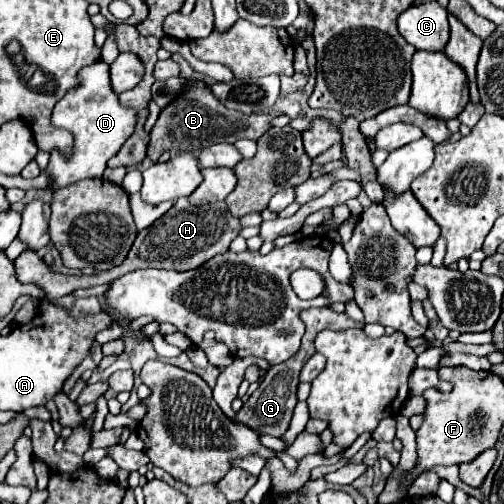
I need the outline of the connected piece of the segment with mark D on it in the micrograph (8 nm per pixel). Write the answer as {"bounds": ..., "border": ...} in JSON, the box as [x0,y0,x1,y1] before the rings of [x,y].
{"bounds":[47,61,137,189],"border":[[[101,61],[93,67],[81,69],[79,79],[79,87],[67,91],[67,95],[53,109],[53,125],[63,127],[75,135],[75,153],[71,159],[65,159],[59,151],[51,153],[47,175],[53,181],[53,189],[89,177],[103,177],[105,163],[119,153],[121,145],[133,135],[137,123],[137,111],[119,103],[119,95],[111,87],[107,63]]]}

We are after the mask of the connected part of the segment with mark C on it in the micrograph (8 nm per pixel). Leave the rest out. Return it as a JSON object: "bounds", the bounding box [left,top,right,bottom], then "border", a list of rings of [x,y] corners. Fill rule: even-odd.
{"bounds":[399,1,449,51],"border":[[[437,1],[411,5],[399,17],[399,33],[415,45],[415,49],[443,51],[449,41],[447,15],[447,9]]]}

